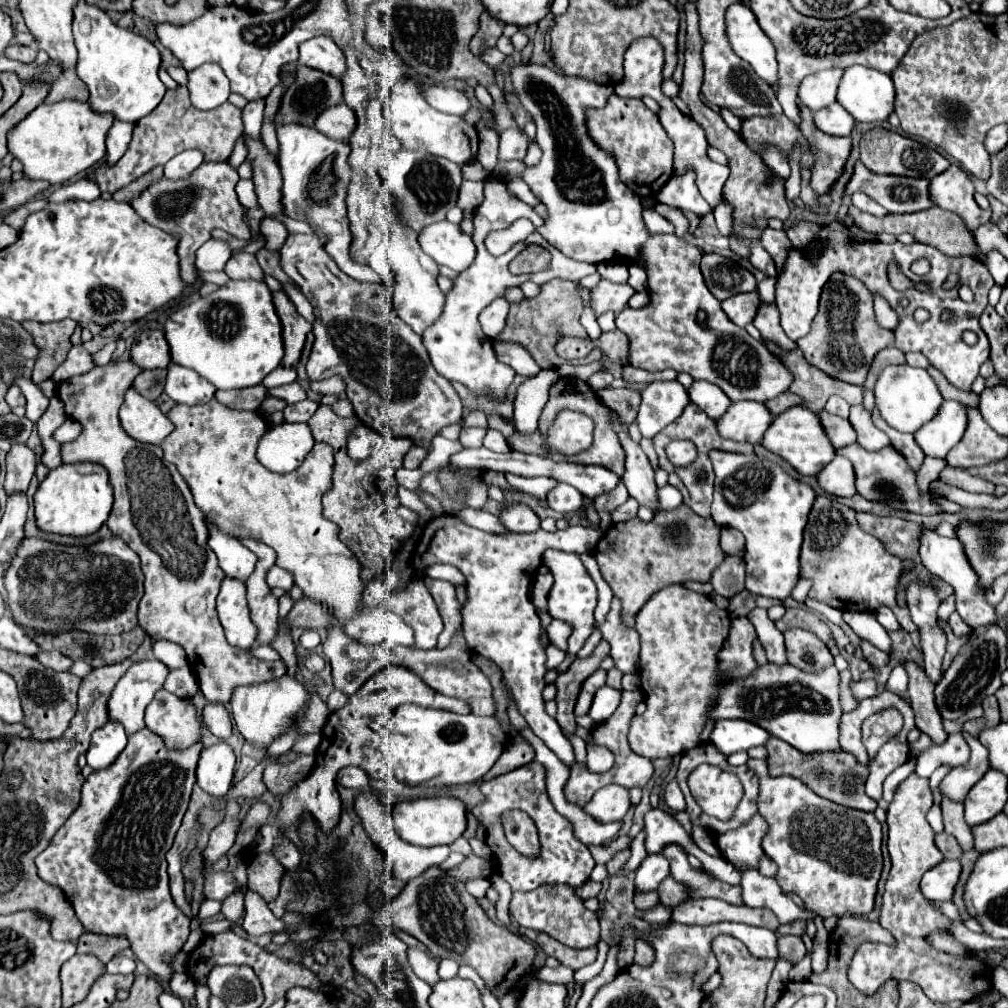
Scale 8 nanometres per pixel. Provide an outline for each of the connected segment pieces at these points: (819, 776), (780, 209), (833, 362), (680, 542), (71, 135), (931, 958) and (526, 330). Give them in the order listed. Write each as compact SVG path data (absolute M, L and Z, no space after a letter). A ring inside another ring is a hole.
M771 736L765 744L767 748L767 764L771 776L783 776L789 774L803 784L807 784L817 796L831 800L835 804L857 808L865 812L873 812L877 808L877 802L865 794L865 782L869 776L869 768L859 764L857 758L845 750L839 752L813 752L813 754L801 754L799 750L791 748L787 742Z
M693 2L685 4L685 20L687 20L687 44L685 44L685 72L683 72L683 84L679 90L679 98L687 104L691 110L691 118L705 130L705 138L711 146L725 152L729 158L729 178L723 186L723 200L733 206L733 234L729 236L731 250L739 254L741 258L749 258L751 250L749 244L757 242L767 228L769 218L787 220L789 218L789 202L785 198L785 180L781 176L771 176L771 170L763 164L763 160L743 142L743 138L733 132L723 118L713 112L709 106L705 106L699 98L701 82L703 82L703 60L701 60L701 46L703 38L699 34L699 18Z
M841 272L831 274L831 278L825 282L819 300L819 312L811 322L811 330L807 336L797 340L799 350L803 350L803 356L811 366L831 378L859 386L865 382L873 356L883 346L891 344L891 330L885 330L875 322L871 292L857 278Z
M679 506L655 514L651 522L633 518L629 522L613 524L603 534L594 555L603 578L621 598L621 620L627 628L635 628L635 616L643 602L663 586L683 584L687 580L709 582L711 570L725 558L725 552L719 546L719 530L721 526L711 518L701 518L691 508Z
M63 100L59 104L39 104L19 126L9 130L7 148L23 164L23 174L29 180L63 184L105 156L105 134L111 124L113 118L109 114L97 116L85 102Z
M913 772L897 786L893 802L887 808L887 826L889 826L887 848L891 856L891 872L885 884L879 924L885 926L885 930L893 932L895 948L889 948L885 944L873 944L873 948L855 950L847 976L851 984L863 994L875 994L885 980L897 978L919 984L933 1002L947 1004L951 1000L969 1002L971 998L987 992L993 986L991 968L983 966L973 956L957 958L939 952L925 942L925 936L929 932L935 930L945 932L949 924L949 920L943 914L939 914L929 904L929 900L923 898L919 890L919 878L925 874L925 870L929 870L939 860L943 860L943 854L937 850L933 842L935 832L925 820L925 814L929 812L931 806L933 806L933 790L929 786L929 778L921 778Z
M553 278L547 284L541 286L541 292L535 298L523 298L521 302L511 304L507 324L495 338L495 342L511 342L523 346L541 368L559 368L565 360L559 358L553 350L553 344L559 334L571 334L571 336L587 336L585 330L579 324L583 304L575 292L575 284L569 280Z

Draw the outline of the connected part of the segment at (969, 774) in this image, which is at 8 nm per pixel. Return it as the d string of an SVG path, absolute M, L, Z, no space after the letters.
M963 732L963 738L967 740L971 748L969 762L949 770L949 774L939 784L939 794L951 802L963 802L967 792L973 788L973 784L981 780L981 776L989 770L987 768L987 750L981 746L981 742L967 732Z

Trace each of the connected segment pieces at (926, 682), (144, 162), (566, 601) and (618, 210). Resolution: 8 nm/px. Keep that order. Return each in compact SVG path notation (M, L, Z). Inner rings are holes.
M907 660L905 664L907 676L909 676L909 698L911 698L911 708L915 712L915 724L921 732L929 734L931 740L935 742L943 742L943 738L947 738L947 732L941 726L941 718L939 712L935 710L935 700L931 690L935 688L935 684L931 682L931 678L927 676L927 672L913 660Z
M177 86L175 90L167 90L161 104L151 114L143 116L143 120L135 124L131 144L127 152L121 156L121 160L113 166L103 162L99 168L87 174L87 178L95 182L101 188L101 192L113 194L121 190L123 186L131 184L133 180L137 180L139 176L147 174L149 170L157 166L165 166L175 154L191 150L191 148L201 150L207 162L227 162L241 134L243 134L243 122L241 122L239 108L225 102L223 106L215 110L207 110L207 112L195 110L189 102L187 88L183 86L181 90L181 86Z
M546 550L544 553L544 564L549 568L555 578L551 592L549 592L549 614L553 618L565 620L565 622L578 622L573 625L573 632L568 638L567 653L577 654L585 644L585 640L589 638L591 630L593 630L593 610L597 606L597 586L591 580L589 572L585 570L585 566L581 564L577 554L567 554L567 552L559 552L559 550Z
M519 64L513 68L515 94L523 106L533 114L537 124L537 144L543 150L537 166L525 166L523 161L499 161L493 176L507 182L521 178L531 192L545 204L547 218L539 234L565 256L599 264L603 260L623 258L625 262L645 268L641 246L651 232L643 222L643 208L639 196L631 194L619 180L615 160L605 150L599 150L585 132L585 108L603 106L613 94L613 86L603 86L585 78L569 78L537 64Z

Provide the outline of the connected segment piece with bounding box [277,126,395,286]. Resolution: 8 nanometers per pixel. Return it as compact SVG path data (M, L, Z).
M279 126L277 128L277 140L279 140L277 162L279 162L281 174L283 174L283 188L281 188L281 194L283 194L283 214L289 216L289 218L307 222L313 228L313 232L317 234L317 238L323 242L325 252L337 262L337 266L349 278L353 278L357 282L381 282L385 286L393 286L395 284L393 274L379 276L371 268L359 266L359 264L349 260L349 222L347 222L347 204L345 204L347 184L349 184L349 164L347 164L347 158L349 158L349 152L351 152L349 144L331 140L331 138L319 134L313 128L307 130L307 126Z

